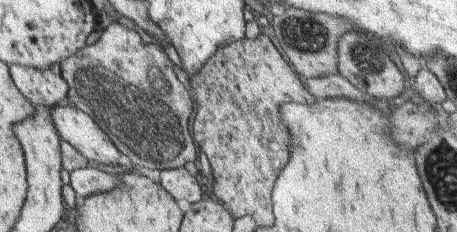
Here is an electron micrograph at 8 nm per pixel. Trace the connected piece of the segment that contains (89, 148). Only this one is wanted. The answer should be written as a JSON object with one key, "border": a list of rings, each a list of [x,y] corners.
{"border":[[[70,102],[56,104],[50,110],[61,139],[70,143],[88,161],[118,164],[119,149],[91,115],[72,107]]]}

